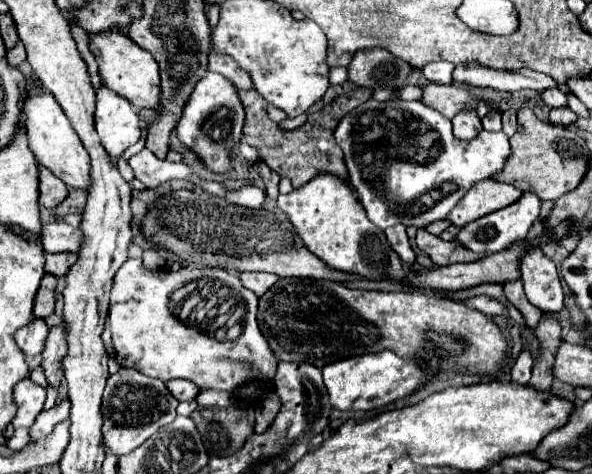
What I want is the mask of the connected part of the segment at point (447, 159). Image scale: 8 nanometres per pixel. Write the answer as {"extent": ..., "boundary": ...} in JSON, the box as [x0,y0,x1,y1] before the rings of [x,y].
{"extent":[334,99,510,229],"boundary":[[[368,99],[338,123],[334,137],[344,151],[350,185],[364,205],[368,219],[380,229],[388,229],[398,223],[402,223],[404,227],[428,227],[430,223],[444,219],[476,181],[488,179],[490,175],[498,173],[504,167],[506,157],[510,155],[510,143],[504,131],[480,131],[472,141],[456,139],[450,119],[426,107],[422,101]]]}

